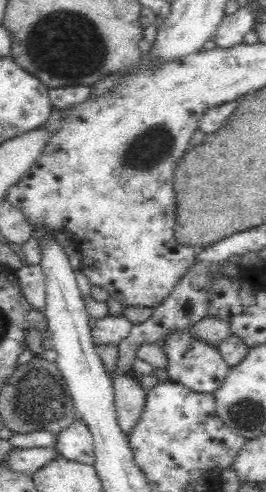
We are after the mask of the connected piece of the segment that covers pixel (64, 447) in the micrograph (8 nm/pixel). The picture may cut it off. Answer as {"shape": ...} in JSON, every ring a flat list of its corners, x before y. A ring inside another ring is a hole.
{"shape":[[80,417,58,434,56,448,66,460,92,466,95,464,92,433]]}

